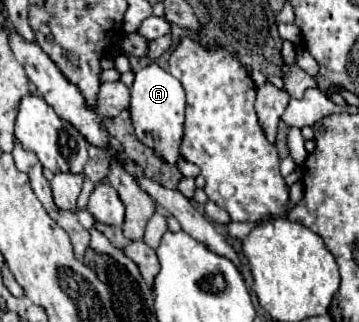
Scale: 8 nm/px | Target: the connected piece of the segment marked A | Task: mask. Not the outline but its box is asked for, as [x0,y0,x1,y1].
[129,64,199,178]

